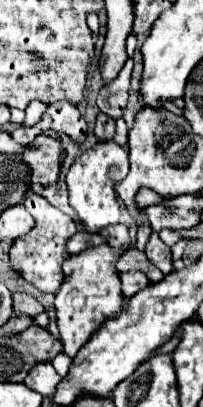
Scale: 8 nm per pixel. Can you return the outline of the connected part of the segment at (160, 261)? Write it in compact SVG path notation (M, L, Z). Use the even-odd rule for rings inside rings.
M152 233L148 245L146 245L146 257L150 263L154 263L162 273L170 273L172 267L172 255L170 255L170 247L156 235Z

